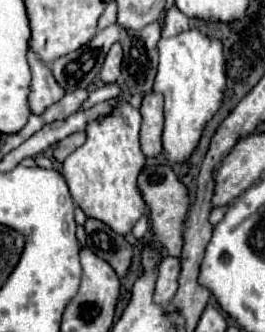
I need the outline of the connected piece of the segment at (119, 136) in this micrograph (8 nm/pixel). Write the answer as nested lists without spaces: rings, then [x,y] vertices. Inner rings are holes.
[[[129,103],[117,105],[113,115],[87,125],[87,141],[63,161],[63,175],[67,179],[73,201],[91,219],[103,221],[115,233],[127,235],[145,213],[143,197],[139,197],[137,177],[145,167],[145,155],[139,147],[139,109]]]

